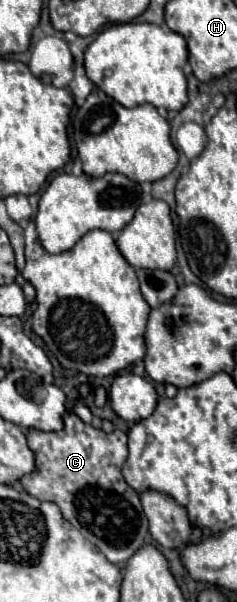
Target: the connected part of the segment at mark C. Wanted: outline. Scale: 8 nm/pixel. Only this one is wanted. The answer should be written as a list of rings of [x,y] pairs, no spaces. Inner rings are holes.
[[[64,414],[64,428],[58,432],[26,430],[28,448],[34,452],[36,470],[20,478],[22,488],[38,500],[58,504],[64,518],[96,544],[110,562],[120,564],[144,544],[148,520],[140,506],[140,496],[122,478],[122,464],[128,454],[128,438],[122,430],[106,434],[84,424],[76,414]]]

